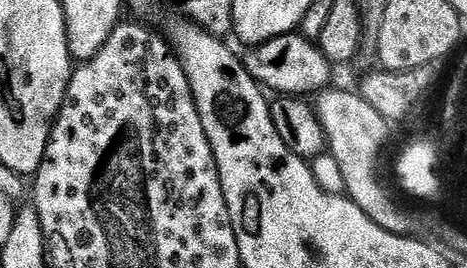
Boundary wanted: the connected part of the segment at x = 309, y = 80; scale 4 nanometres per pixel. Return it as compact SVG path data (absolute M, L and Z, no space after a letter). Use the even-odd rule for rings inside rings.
M303 34L279 35L249 51L252 52L248 56L243 56L243 65L257 84L269 92L280 91L276 93L284 97L312 97L331 84L328 82L332 79L333 64L320 52L319 46L313 40L305 39Z

